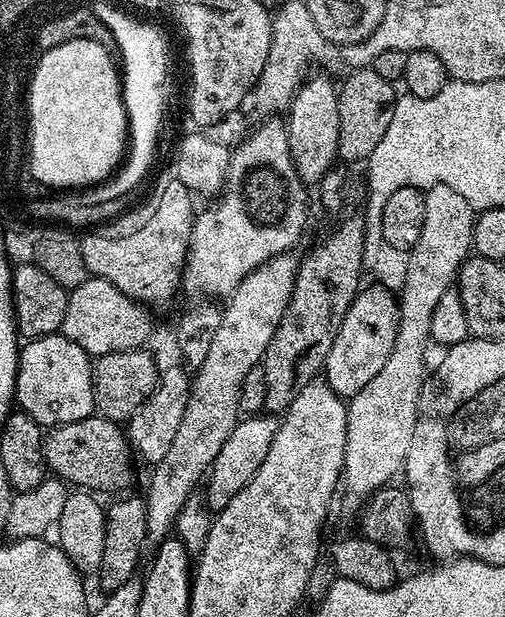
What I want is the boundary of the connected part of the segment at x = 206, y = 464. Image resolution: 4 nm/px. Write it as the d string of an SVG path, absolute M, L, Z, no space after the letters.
M286 251L258 266L232 291L231 296L227 297L225 304L228 305L223 305L222 322L218 322L218 330L212 339L210 351L206 354L206 362L191 379L192 389L186 402L186 414L182 414L182 422L178 425L178 434L174 434L174 443L166 453L166 458L162 458L162 462L158 462L151 469L152 477L148 480L145 501L149 545L158 545L173 535L178 514L185 504L193 499L195 492L192 491L199 486L203 476L205 479L209 475L214 458L218 458L218 450L222 450L222 442L226 442L242 419L242 382L246 374L250 374L250 370L254 370L263 361L266 346L270 346L270 338L274 338L274 330L278 330L278 322L282 322L282 314L286 314L286 306L292 297L298 269L297 257L292 255L291 251Z

